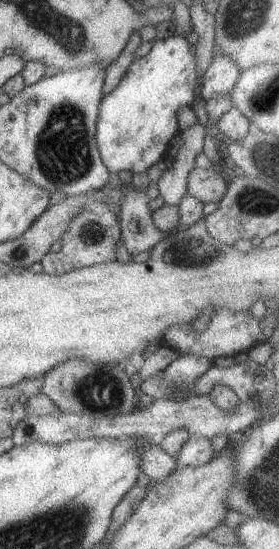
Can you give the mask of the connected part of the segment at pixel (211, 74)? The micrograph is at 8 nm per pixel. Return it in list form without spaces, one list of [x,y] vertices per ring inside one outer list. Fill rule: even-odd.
[[[213,53],[210,65],[202,76],[200,92],[203,100],[211,98],[212,95],[230,95],[232,87],[236,85],[239,72],[230,57],[222,53]]]

